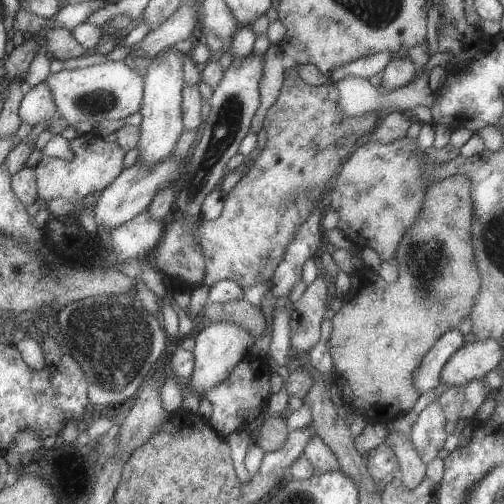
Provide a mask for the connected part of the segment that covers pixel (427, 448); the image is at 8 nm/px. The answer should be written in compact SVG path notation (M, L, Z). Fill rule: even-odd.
M431 401L418 412L417 419L407 433L409 440L413 442L415 452L419 454L419 458L425 465L435 458L443 446L446 437L443 429L445 422L439 402Z

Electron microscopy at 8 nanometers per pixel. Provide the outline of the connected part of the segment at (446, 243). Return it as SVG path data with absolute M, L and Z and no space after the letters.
M456 174L435 181L423 194L419 218L409 224L395 247L397 280L383 282L367 267L348 275L350 289L339 310L331 315L332 331L326 341L345 400L351 400L351 404L359 400L363 406L373 408L395 404L404 413L411 410L420 395L413 388L411 372L435 344L435 322L443 332L457 329L479 294L480 278L471 242L472 218L470 179Z

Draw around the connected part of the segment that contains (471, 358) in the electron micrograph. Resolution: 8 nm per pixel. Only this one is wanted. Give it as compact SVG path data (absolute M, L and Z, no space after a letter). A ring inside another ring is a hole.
M493 339L463 343L443 363L439 382L450 386L463 386L471 380L481 380L489 370L502 365L502 346Z

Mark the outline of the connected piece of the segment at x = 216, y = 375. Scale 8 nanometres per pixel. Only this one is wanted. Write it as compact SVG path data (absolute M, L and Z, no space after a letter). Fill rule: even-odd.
M214 322L202 328L194 338L192 350L194 366L186 390L200 397L203 392L207 392L220 382L227 380L231 370L243 360L243 357L250 354L253 341L254 337L231 322Z

